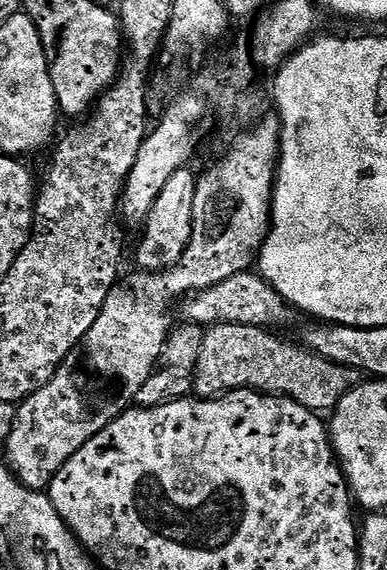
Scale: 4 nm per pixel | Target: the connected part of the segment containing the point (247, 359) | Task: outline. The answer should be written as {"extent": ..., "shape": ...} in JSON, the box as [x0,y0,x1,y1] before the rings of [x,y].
{"extent":[194,324,362,414],"shape":[[[253,324],[211,325],[204,333],[202,354],[198,354],[194,369],[197,397],[215,398],[225,392],[251,388],[270,396],[288,396],[317,414],[335,409],[336,404],[361,382],[362,374],[358,369],[335,364],[317,352],[311,352],[303,343],[291,344],[275,331],[255,328]]]}

